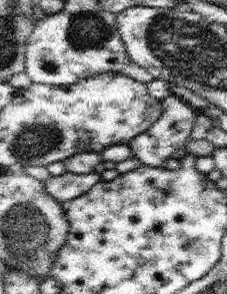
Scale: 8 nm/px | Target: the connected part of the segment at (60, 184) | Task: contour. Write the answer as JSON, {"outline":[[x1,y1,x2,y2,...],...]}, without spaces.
{"outline":[[63,173,63,175,49,175,43,179,43,187,47,195,51,195,55,201,71,201,87,193,95,183,99,181,99,173,87,173,87,175,75,175,75,173]]}

